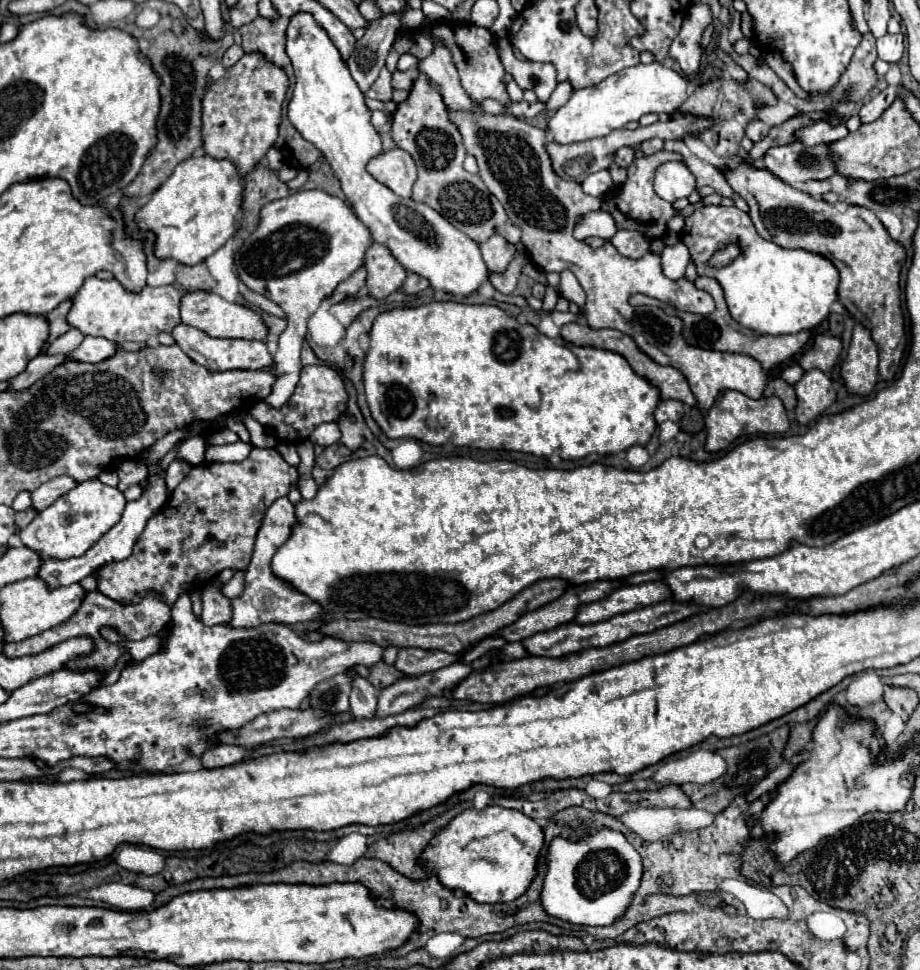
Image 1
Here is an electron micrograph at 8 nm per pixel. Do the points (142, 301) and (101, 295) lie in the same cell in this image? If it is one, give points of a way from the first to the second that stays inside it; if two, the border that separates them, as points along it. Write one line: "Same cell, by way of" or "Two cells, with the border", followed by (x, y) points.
Same cell, by way of (138, 307), (107, 302)

